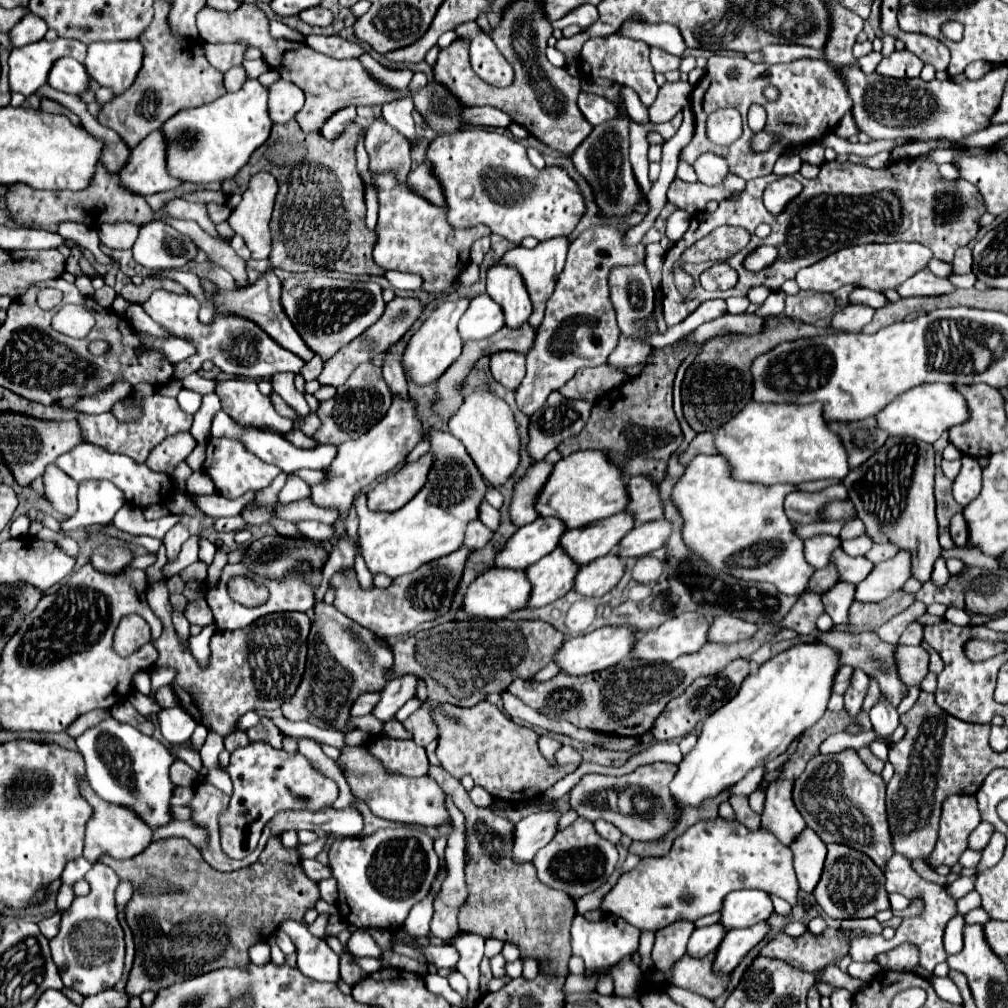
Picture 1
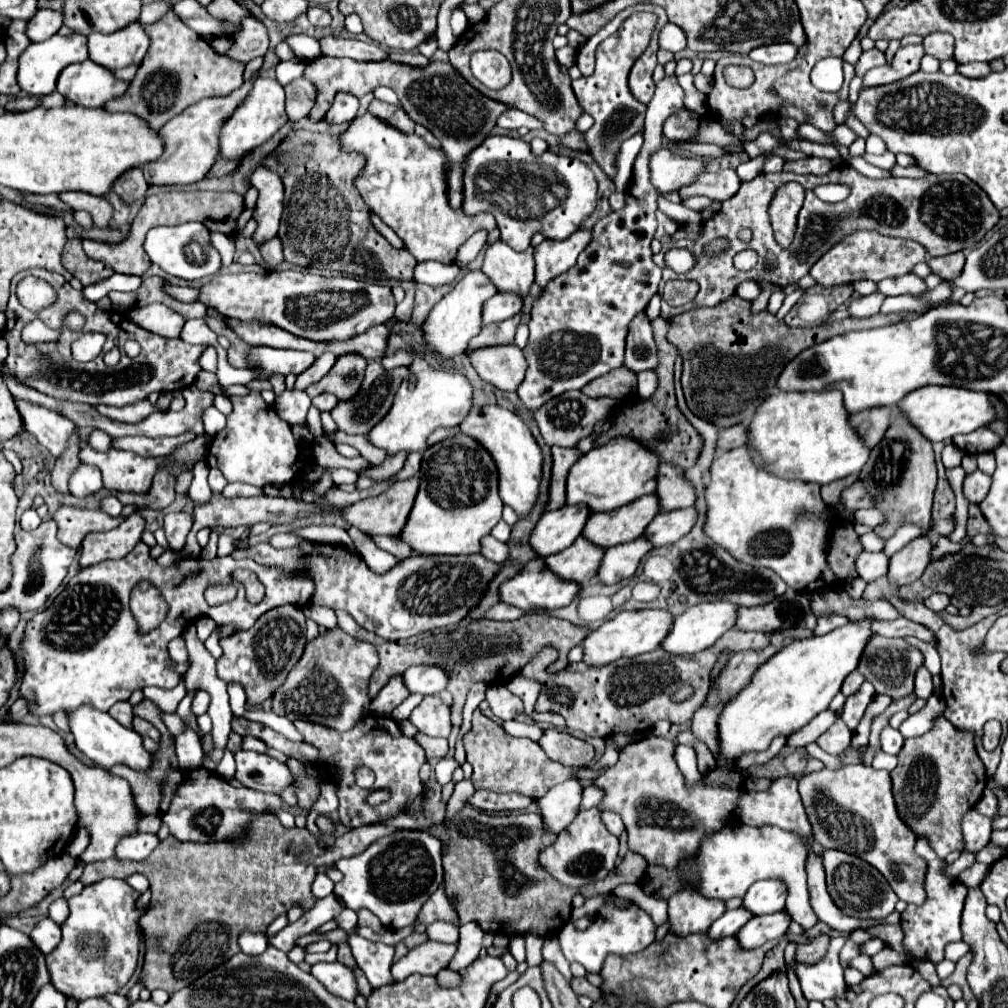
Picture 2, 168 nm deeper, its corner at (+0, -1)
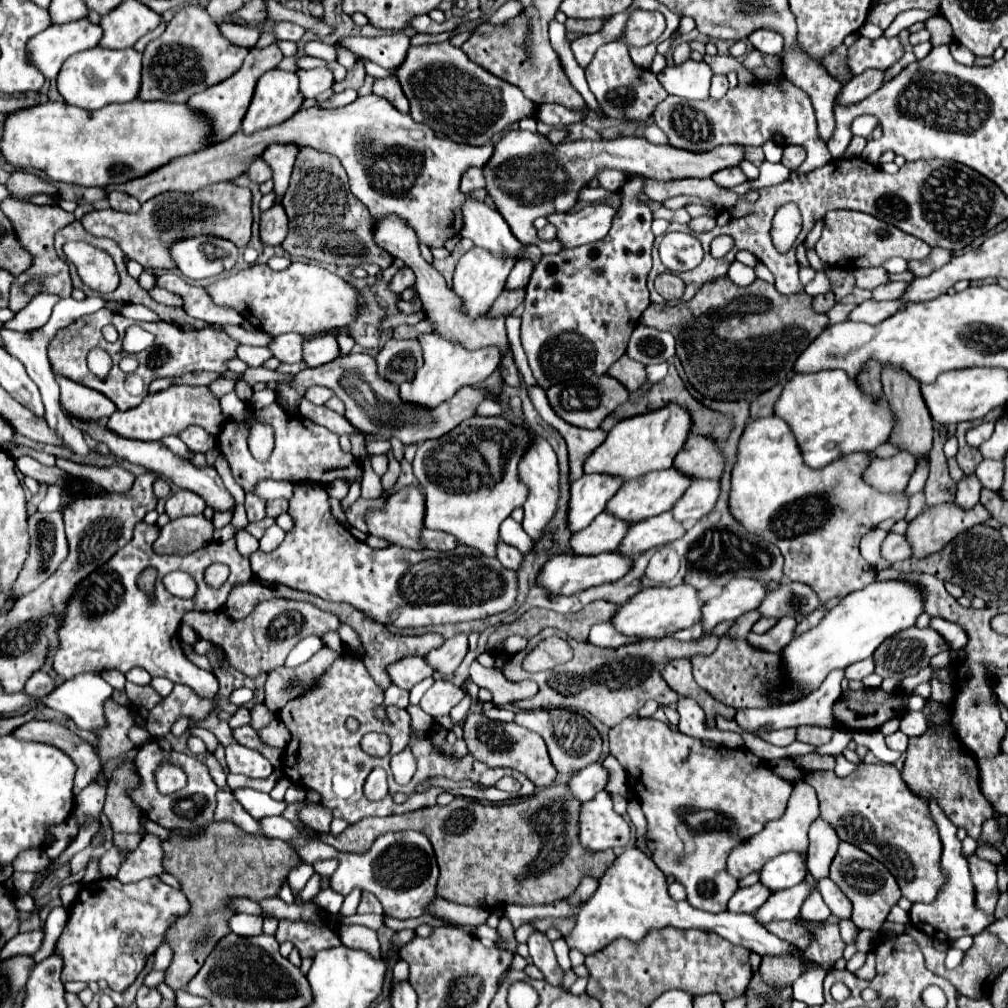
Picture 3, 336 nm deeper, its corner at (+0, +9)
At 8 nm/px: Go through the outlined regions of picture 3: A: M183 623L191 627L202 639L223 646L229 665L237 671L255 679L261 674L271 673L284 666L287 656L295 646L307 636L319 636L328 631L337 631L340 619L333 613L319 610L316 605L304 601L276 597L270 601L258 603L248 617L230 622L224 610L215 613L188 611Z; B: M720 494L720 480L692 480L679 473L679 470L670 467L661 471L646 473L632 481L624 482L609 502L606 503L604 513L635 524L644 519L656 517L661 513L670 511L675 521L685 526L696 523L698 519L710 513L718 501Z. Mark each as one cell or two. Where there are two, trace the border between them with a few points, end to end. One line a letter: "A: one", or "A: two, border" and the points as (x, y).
A: one
B: two, border (692, 480), (681, 495), (670, 510)

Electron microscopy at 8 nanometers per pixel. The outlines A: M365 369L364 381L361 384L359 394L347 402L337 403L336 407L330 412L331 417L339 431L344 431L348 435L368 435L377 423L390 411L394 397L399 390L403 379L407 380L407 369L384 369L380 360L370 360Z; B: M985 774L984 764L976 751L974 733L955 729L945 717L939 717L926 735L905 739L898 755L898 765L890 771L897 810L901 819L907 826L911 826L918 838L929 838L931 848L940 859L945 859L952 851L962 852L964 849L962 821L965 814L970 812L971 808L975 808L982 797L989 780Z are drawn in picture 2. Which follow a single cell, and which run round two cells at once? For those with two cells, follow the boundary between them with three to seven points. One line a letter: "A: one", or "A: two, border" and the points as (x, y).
A: one
B: one

